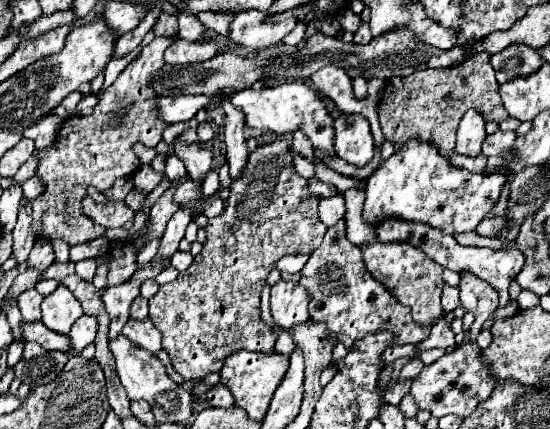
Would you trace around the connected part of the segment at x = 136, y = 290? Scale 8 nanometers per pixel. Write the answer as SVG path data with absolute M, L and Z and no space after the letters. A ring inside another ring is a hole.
M166 258L164 262L160 264L144 264L142 268L136 270L136 274L124 282L124 284L118 284L118 286L110 286L106 288L102 300L106 304L106 310L110 314L110 340L116 338L116 334L120 334L120 330L124 328L124 324L128 322L128 316L130 316L130 304L132 304L132 298L130 296L138 296L140 294L140 284L148 278L156 278L164 268L170 266L170 258Z

